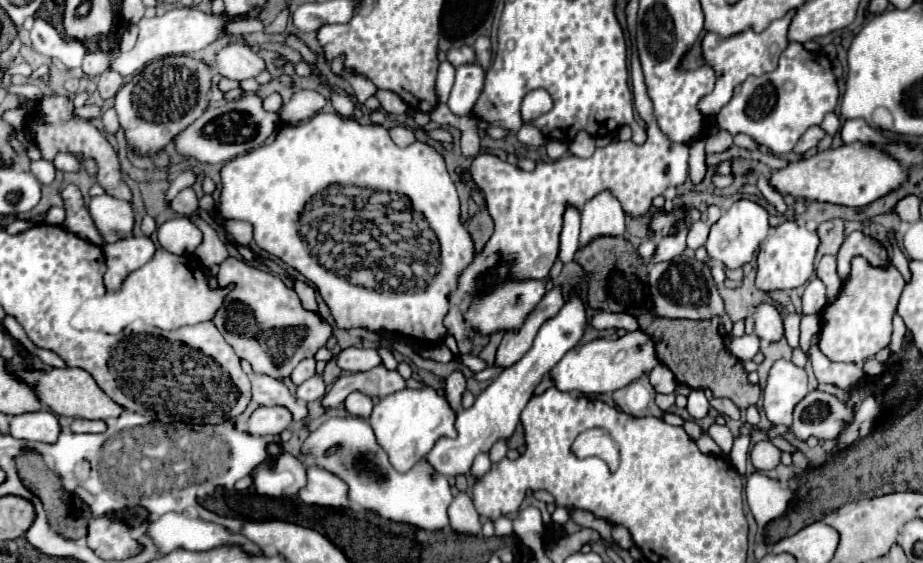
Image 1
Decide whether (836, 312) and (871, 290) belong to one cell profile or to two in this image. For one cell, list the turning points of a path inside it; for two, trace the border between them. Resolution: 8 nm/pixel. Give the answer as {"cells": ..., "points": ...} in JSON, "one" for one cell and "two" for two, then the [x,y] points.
{"cells":"one","points":[[853,306]]}

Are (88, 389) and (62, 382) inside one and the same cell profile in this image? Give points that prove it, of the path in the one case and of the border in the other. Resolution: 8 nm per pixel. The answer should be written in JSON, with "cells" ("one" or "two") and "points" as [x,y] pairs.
{"cells":"one","points":[[74,388]]}

